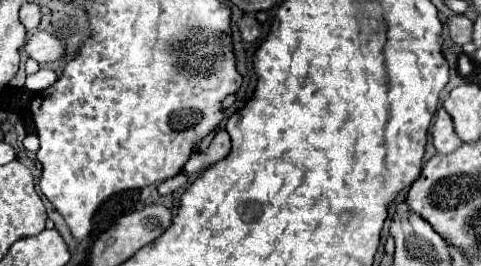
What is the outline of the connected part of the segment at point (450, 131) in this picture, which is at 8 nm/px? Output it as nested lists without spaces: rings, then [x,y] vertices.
[[[444,109],[436,111],[436,121],[432,127],[432,143],[438,153],[452,153],[462,145],[460,137],[454,131],[452,117]]]

